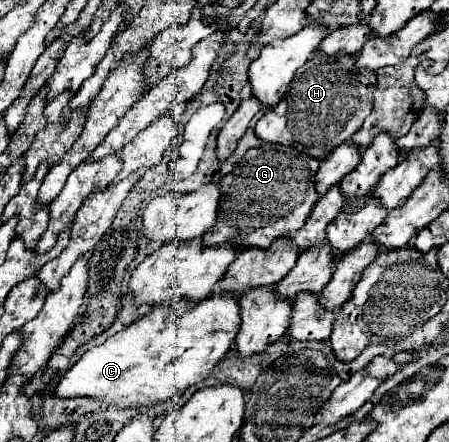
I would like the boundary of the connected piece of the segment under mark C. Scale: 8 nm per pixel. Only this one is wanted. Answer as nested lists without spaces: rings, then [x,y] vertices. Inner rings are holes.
[[[216,294],[194,308],[188,308],[186,302],[178,302],[174,308],[160,304],[152,308],[150,314],[142,316],[138,322],[130,324],[122,332],[110,336],[104,344],[90,348],[58,382],[52,390],[56,398],[96,398],[108,406],[116,408],[150,408],[168,400],[178,400],[188,386],[206,380],[214,366],[226,356],[232,348],[236,330],[240,328],[240,314],[238,302],[232,294]]]

